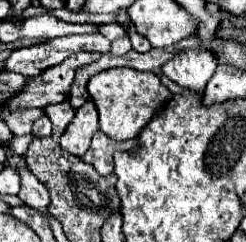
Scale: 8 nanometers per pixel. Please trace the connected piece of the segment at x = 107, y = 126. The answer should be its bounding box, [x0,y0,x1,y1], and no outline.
[88,67,172,141]

